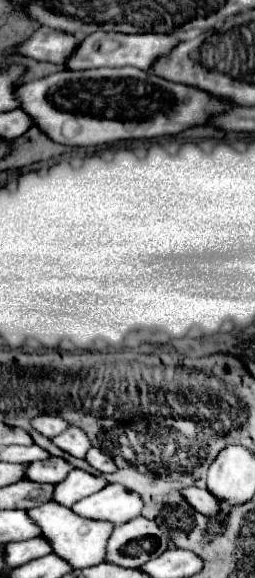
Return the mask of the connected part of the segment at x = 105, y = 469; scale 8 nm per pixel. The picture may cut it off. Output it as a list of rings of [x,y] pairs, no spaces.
[[[92,447],[92,449],[88,451],[88,455],[86,455],[86,461],[88,461],[96,471],[100,471],[100,473],[112,473],[112,471],[118,469],[116,463],[114,463],[100,447]]]

